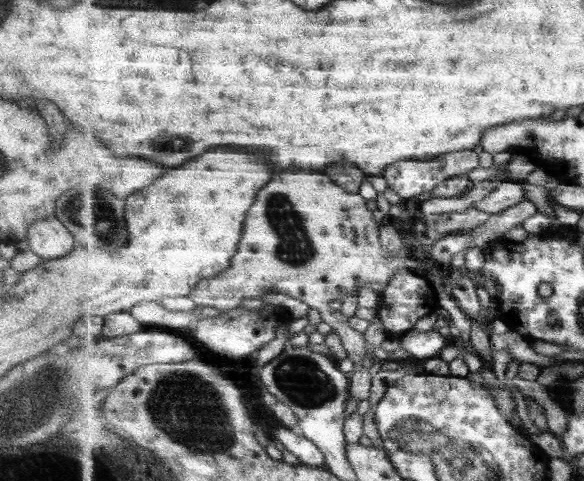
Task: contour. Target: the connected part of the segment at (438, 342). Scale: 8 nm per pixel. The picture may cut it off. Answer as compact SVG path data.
M410 331L397 337L401 345L412 357L430 359L439 354L444 346L445 337L439 331Z

